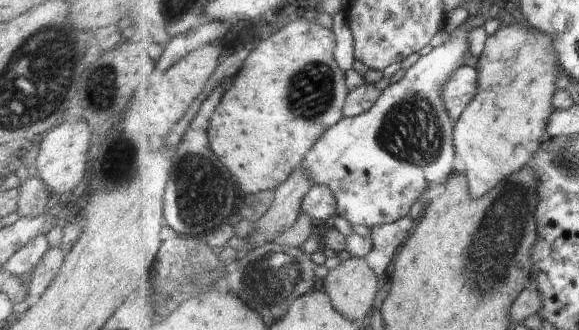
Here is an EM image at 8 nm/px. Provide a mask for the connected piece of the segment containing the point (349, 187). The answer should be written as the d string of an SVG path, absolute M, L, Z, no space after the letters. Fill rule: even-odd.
M466 20L450 33L448 41L441 46L434 48L429 54L420 57L411 68L407 69L406 76L399 82L390 84L383 91L378 103L376 103L368 113L363 113L360 117L345 117L342 119L338 125L331 127L331 129L323 135L323 138L316 144L315 149L308 154L308 157L303 162L303 165L306 165L306 173L310 175L310 179L312 179L315 184L327 185L334 190L339 203L339 216L349 219L353 225L366 225L370 228L385 223L400 221L400 219L404 219L410 215L412 207L418 203L418 200L420 201L422 195L424 195L424 191L426 191L426 189L429 190L428 187L430 187L432 183L440 181L444 184L456 175L456 172L454 171L454 155L456 155L456 149L454 149L454 133L457 121L452 119L451 112L448 111L448 105L444 103L444 91L447 90L448 81L466 67L466 53L470 52L470 37L472 37L472 32L475 29L476 27L471 27Z

